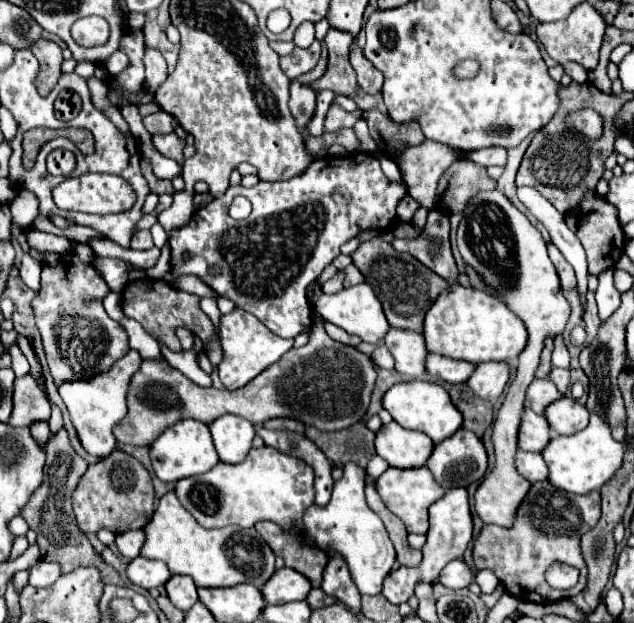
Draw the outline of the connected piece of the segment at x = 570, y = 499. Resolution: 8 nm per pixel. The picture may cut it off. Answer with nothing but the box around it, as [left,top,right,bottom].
[473,481,601,601]

